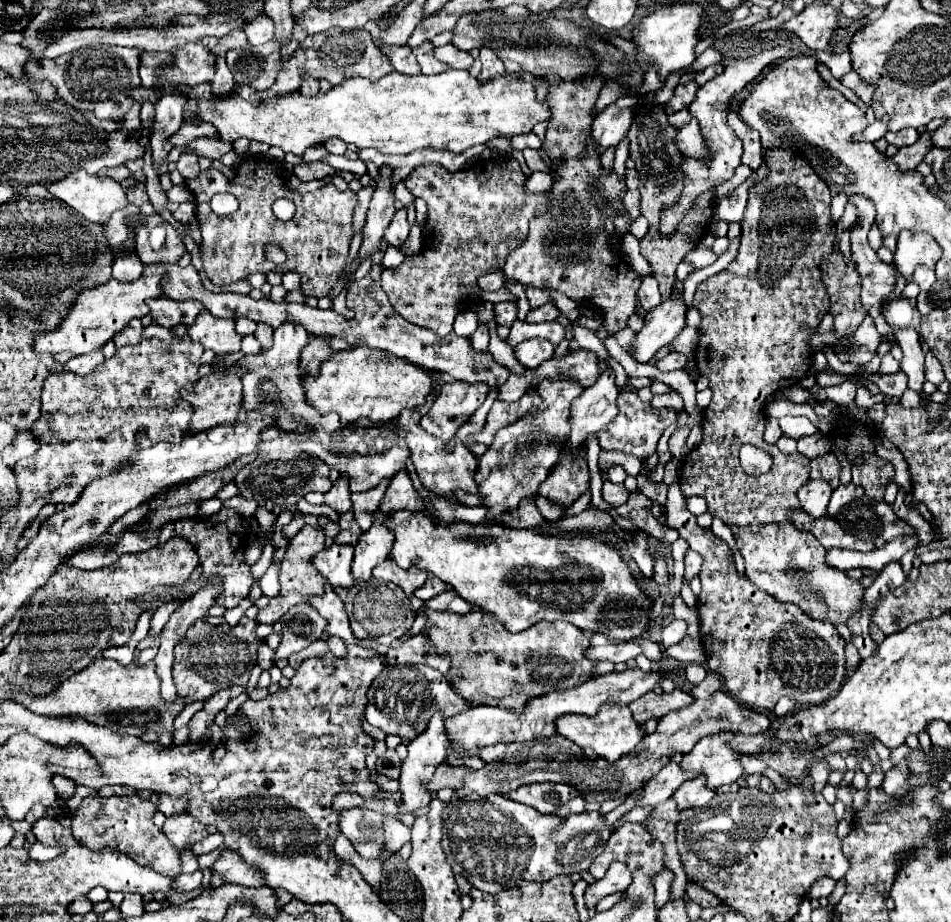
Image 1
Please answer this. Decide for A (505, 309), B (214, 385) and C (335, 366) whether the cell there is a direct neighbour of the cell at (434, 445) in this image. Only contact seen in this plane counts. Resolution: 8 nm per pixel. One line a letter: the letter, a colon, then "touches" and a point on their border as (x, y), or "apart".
A: apart
B: apart
C: touches (404, 408)

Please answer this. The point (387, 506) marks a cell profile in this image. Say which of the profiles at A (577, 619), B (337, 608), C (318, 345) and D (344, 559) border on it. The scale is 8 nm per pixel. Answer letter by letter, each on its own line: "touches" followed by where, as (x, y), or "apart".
A: touches (404, 509)
B: apart
C: apart
D: apart

